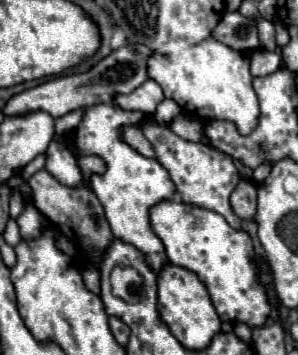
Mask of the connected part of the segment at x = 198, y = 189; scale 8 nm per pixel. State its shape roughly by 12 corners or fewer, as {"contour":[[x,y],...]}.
{"contour":[[164,126],[142,132],[184,204],[240,218],[234,160]]}

